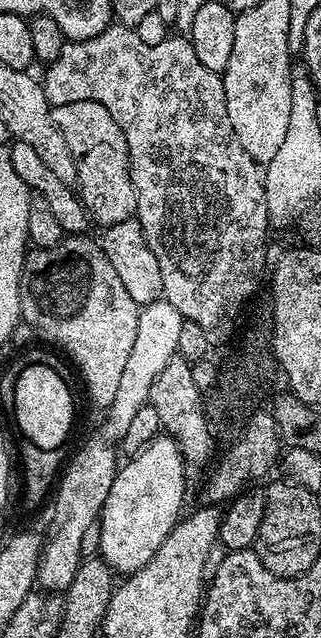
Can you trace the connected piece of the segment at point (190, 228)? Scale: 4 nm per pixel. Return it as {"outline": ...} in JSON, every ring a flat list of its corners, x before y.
{"outline":[[110,25,92,39,65,42,62,53,58,53,56,60,47,64,45,71,48,72,42,75,42,86,52,107,66,105,70,101,98,101,98,105,106,105,106,109,110,109,110,117,114,117,114,121,118,121,118,129,126,133,132,180,136,190,135,218,140,220,146,233,146,241,150,249,154,249,154,257,158,257,158,269,162,269,163,298,167,299,170,305,174,305,178,313,182,313,184,320,194,325,202,325,202,329,210,337,226,334,235,325,244,302,260,287,260,274,264,271,264,246,268,243,270,220,261,168,252,160,250,153,242,149,226,113,223,78,217,72,206,69,202,61,198,61,198,53,194,53,187,38,169,37,158,45,146,45,146,41,142,41,133,28,123,25]]}

